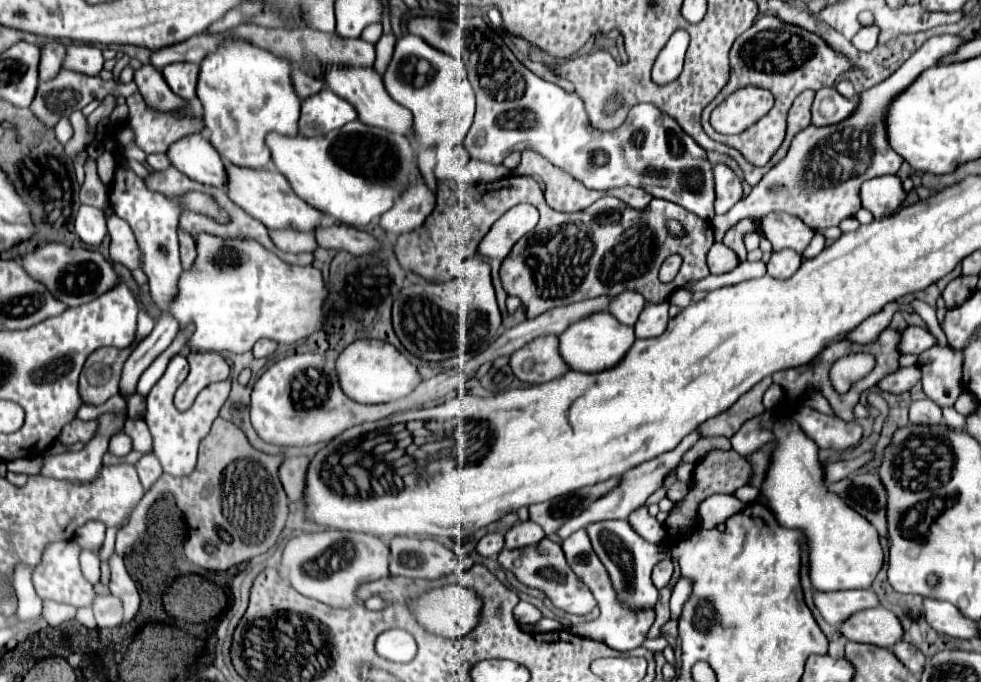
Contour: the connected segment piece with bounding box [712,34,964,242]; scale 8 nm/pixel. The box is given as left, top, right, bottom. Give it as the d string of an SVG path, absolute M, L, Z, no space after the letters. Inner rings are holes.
M954 34L932 36L890 78L860 94L860 106L852 118L840 122L838 126L824 126L824 128L808 126L806 130L798 132L792 138L788 154L778 164L774 164L756 186L752 186L750 194L736 206L732 206L728 214L712 218L714 240L722 242L726 230L732 228L738 220L748 216L762 218L768 212L792 214L812 230L838 226L844 218L854 216L862 208L858 196L860 184L868 178L884 176L886 170L892 170L892 174L896 174L900 164L904 162L886 142L882 120L886 106L896 94L900 94L906 86L910 86L922 70L936 66L938 58L954 52L962 42L964 40L960 40ZM852 134L856 134L856 138L852 138Z

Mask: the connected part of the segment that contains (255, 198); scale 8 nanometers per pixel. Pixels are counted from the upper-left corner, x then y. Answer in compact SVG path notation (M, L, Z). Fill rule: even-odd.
M226 166L228 170L228 186L226 194L236 202L244 212L248 212L252 218L264 222L268 228L294 228L300 232L312 232L314 228L320 226L320 212L306 204L302 198L298 198L288 184L288 180L276 172L276 170L248 170L242 166Z

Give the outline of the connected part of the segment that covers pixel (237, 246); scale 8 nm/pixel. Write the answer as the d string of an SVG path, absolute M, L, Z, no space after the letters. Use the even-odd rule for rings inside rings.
M200 234L198 258L194 268L182 272L180 292L172 302L170 312L180 320L180 328L188 322L196 324L196 330L190 338L190 350L212 350L222 354L242 354L252 350L260 338L276 340L278 344L294 344L312 336L318 330L324 330L324 298L328 298L326 282L322 272L314 266L294 266L280 260L276 254L268 252L254 240L222 240L210 234Z

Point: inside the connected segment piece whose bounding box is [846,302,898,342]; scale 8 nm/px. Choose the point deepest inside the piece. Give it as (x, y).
(869, 329)

